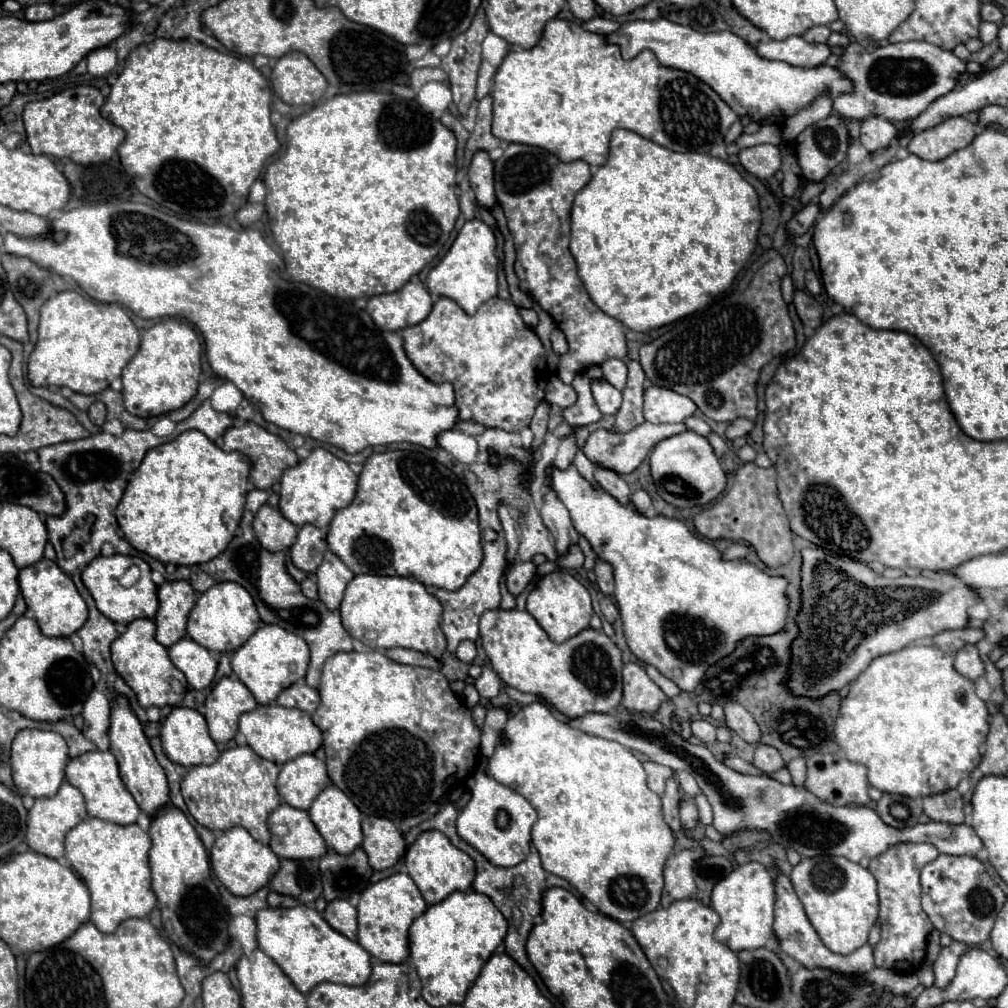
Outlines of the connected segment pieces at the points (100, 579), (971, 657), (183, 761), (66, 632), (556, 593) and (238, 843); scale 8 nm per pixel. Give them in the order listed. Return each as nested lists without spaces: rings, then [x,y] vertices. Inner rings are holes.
[[[113,555],[113,557],[95,557],[87,569],[83,571],[83,583],[85,587],[89,589],[91,597],[95,599],[99,611],[103,611],[103,615],[107,615],[107,619],[111,621],[119,621],[119,623],[131,623],[133,619],[139,619],[139,617],[147,617],[147,619],[153,619],[155,613],[157,613],[157,587],[155,583],[151,581],[151,569],[149,565],[139,559],[139,557],[123,557],[123,555]],[[109,559],[129,559],[129,565],[135,563],[139,569],[141,569],[141,579],[131,587],[131,589],[125,589],[119,585],[117,577],[111,577],[109,575]]]
[[[969,643],[969,645],[965,645],[963,649],[959,649],[959,651],[955,653],[955,669],[957,669],[963,677],[967,677],[967,679],[971,679],[971,681],[975,681],[977,677],[983,675],[983,661],[981,661],[981,657],[979,657],[975,645]]]
[[[173,707],[173,711],[167,715],[167,719],[161,725],[161,745],[165,755],[183,767],[193,767],[193,765],[211,765],[217,761],[219,751],[215,741],[211,739],[209,731],[205,729],[205,717],[189,707]]]
[[[41,559],[39,563],[21,569],[19,587],[21,587],[23,599],[27,603],[27,609],[39,623],[39,629],[43,631],[43,635],[69,637],[87,621],[87,605],[85,605],[83,597],[75,589],[75,583],[53,561]]]
[[[557,569],[549,575],[545,575],[539,585],[529,593],[527,597],[527,611],[537,619],[537,623],[543,627],[543,631],[551,637],[555,643],[563,643],[577,635],[579,631],[589,627],[589,619],[593,615],[591,607],[591,595],[589,591],[569,573]]]
[[[233,827],[223,831],[221,837],[213,843],[211,849],[211,867],[217,879],[233,893],[233,895],[253,895],[261,887],[265,887],[275,871],[279,871],[279,857],[271,851],[269,845],[255,841],[247,829]]]

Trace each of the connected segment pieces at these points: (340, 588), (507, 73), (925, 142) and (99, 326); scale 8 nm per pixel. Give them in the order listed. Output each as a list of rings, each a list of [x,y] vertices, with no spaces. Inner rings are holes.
[[[331,551],[323,557],[323,563],[317,569],[317,585],[319,585],[319,599],[327,605],[327,609],[339,609],[347,583],[355,577],[349,567]]]
[[[551,19],[547,25],[545,25],[545,31],[543,31],[543,37],[541,41],[533,47],[533,49],[515,49],[511,51],[501,67],[497,69],[495,73],[495,89],[493,89],[493,135],[503,139],[503,141],[509,141],[509,143],[525,143],[525,145],[535,145],[535,147],[541,147],[541,149],[547,149],[551,151],[553,155],[557,155],[561,161],[577,161],[577,159],[583,159],[587,161],[589,165],[601,165],[601,157],[607,157],[607,149],[609,149],[609,137],[611,137],[611,131],[617,129],[617,127],[623,127],[623,129],[629,129],[629,131],[635,131],[639,133],[641,137],[645,139],[651,139],[671,151],[697,151],[697,153],[709,153],[713,145],[719,145],[723,143],[723,137],[727,133],[727,129],[731,127],[733,121],[737,121],[739,117],[731,111],[731,107],[703,81],[699,81],[695,75],[687,73],[687,71],[679,71],[679,69],[671,69],[671,67],[665,67],[657,61],[655,53],[645,49],[641,51],[637,57],[633,57],[631,61],[625,61],[621,57],[621,49],[619,45],[613,45],[609,41],[605,41],[605,35],[601,33],[591,33],[591,31],[585,31],[579,23],[575,21],[565,21],[565,19]]]
[[[951,117],[937,127],[915,133],[909,141],[909,153],[927,159],[941,161],[949,153],[967,147],[975,137],[975,125],[965,117]]]
[[[61,291],[53,295],[51,299],[47,299],[47,303],[43,303],[41,307],[39,339],[27,365],[29,381],[33,387],[39,387],[39,385],[63,387],[65,385],[73,389],[75,393],[95,395],[107,389],[115,377],[121,377],[123,367],[131,361],[131,357],[137,351],[139,351],[139,331],[121,305],[97,303],[97,301],[85,299],[77,291]]]

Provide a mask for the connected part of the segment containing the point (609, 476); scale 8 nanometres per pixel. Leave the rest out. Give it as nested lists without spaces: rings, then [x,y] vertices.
[[[597,467],[595,479],[609,495],[615,495],[615,499],[619,499],[619,503],[631,503],[631,489],[617,473],[603,469],[603,467]]]

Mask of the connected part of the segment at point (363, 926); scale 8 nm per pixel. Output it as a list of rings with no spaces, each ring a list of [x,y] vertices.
[[[395,873],[379,883],[373,883],[361,893],[361,901],[357,905],[359,919],[359,945],[373,957],[385,963],[403,963],[409,957],[407,931],[411,923],[427,909],[425,899],[421,897],[413,879],[405,873]]]

